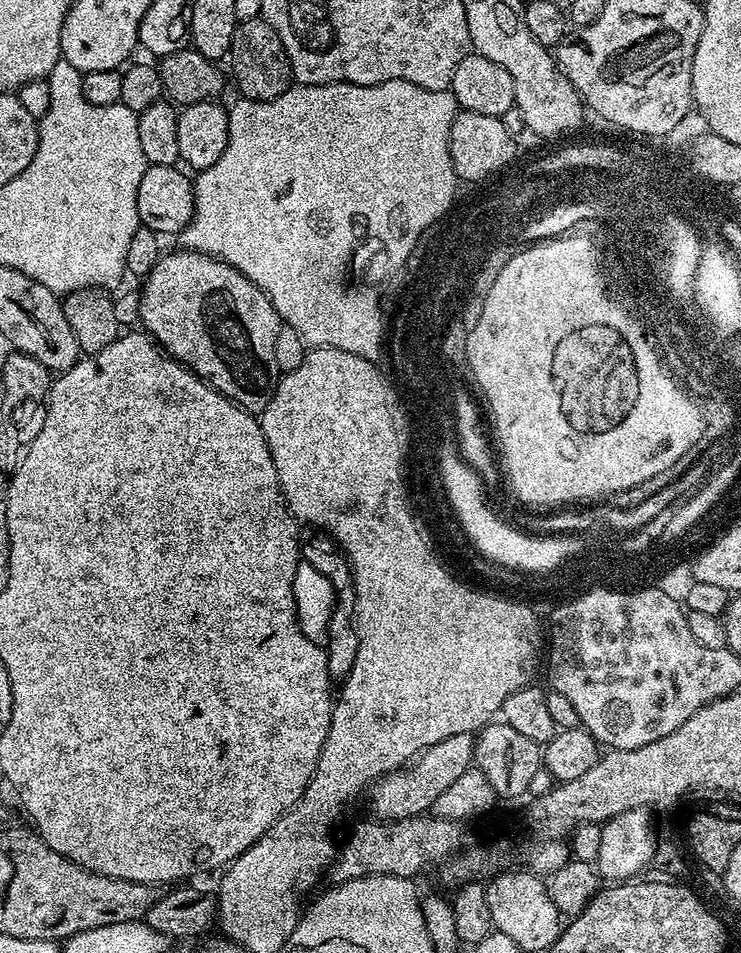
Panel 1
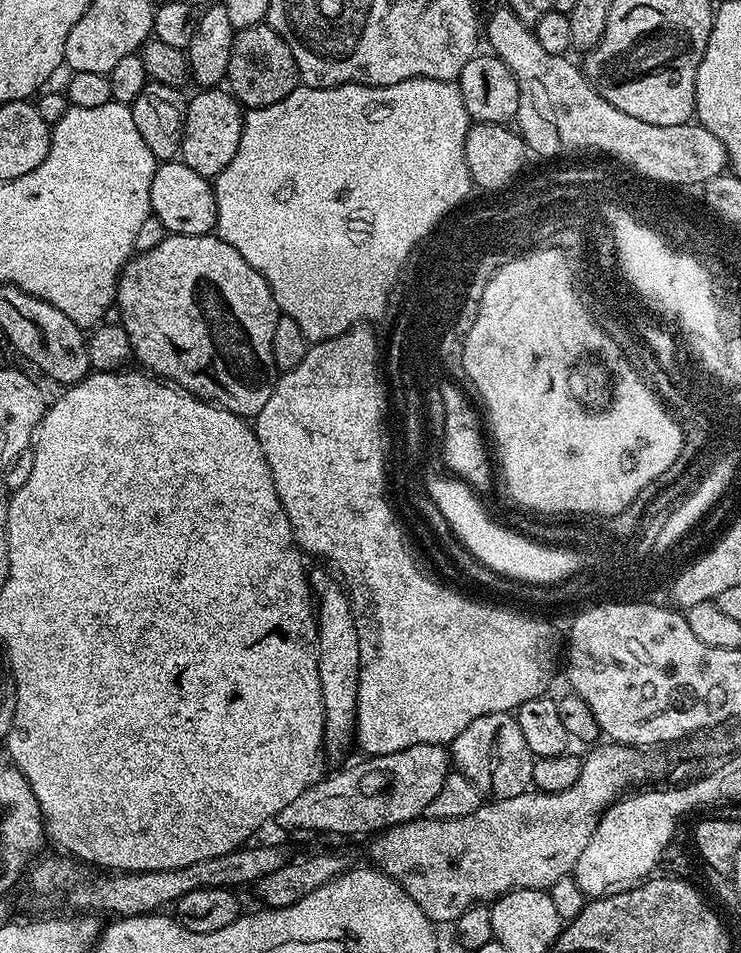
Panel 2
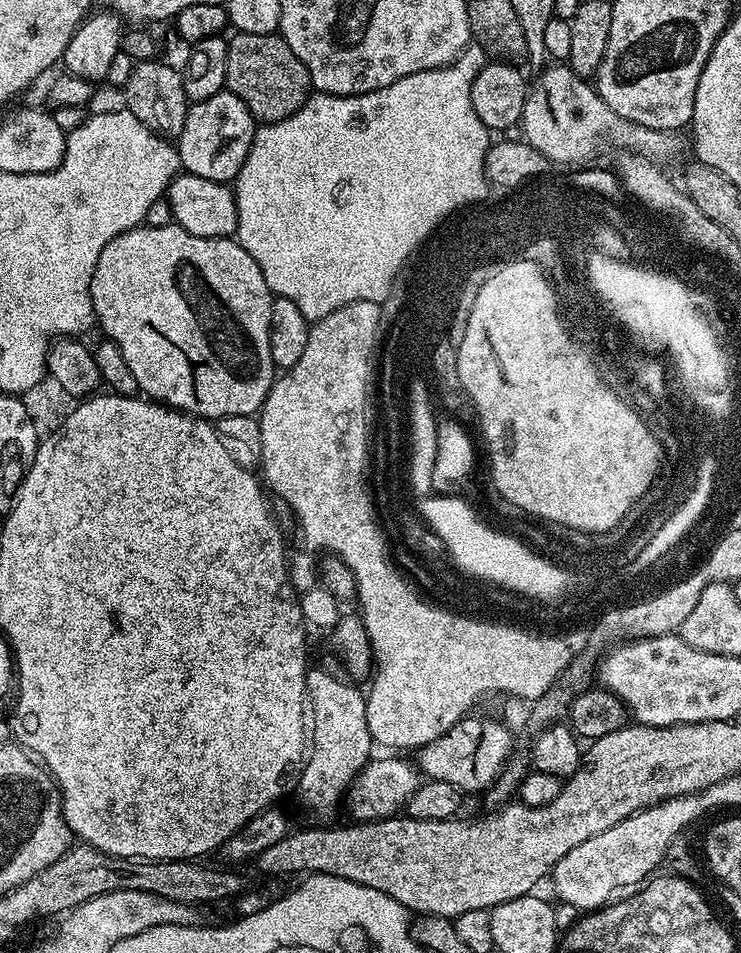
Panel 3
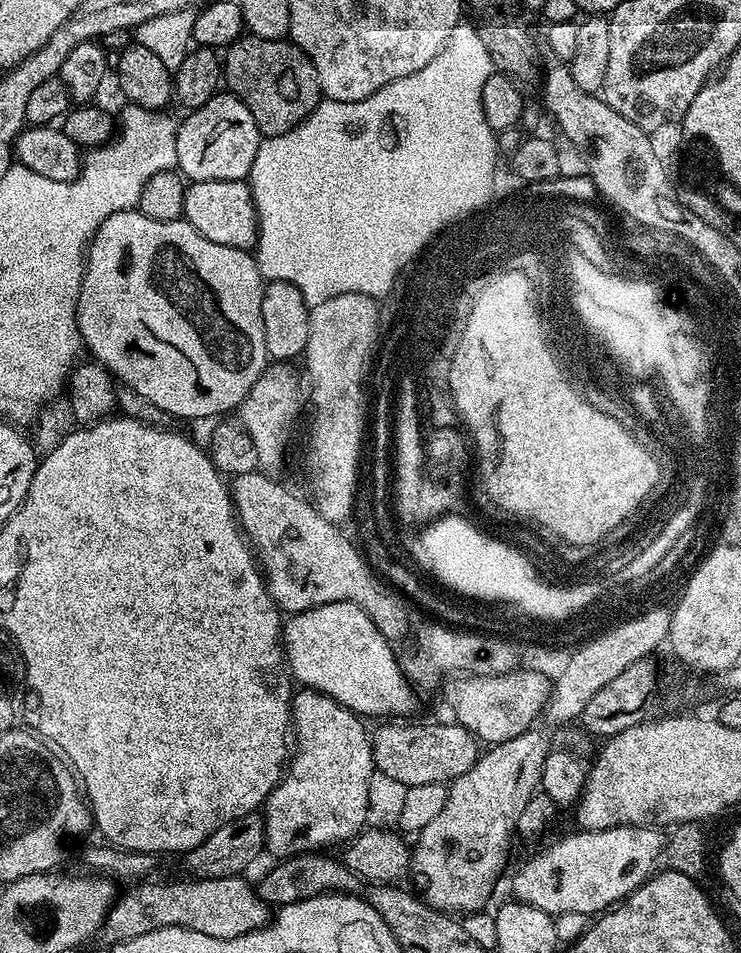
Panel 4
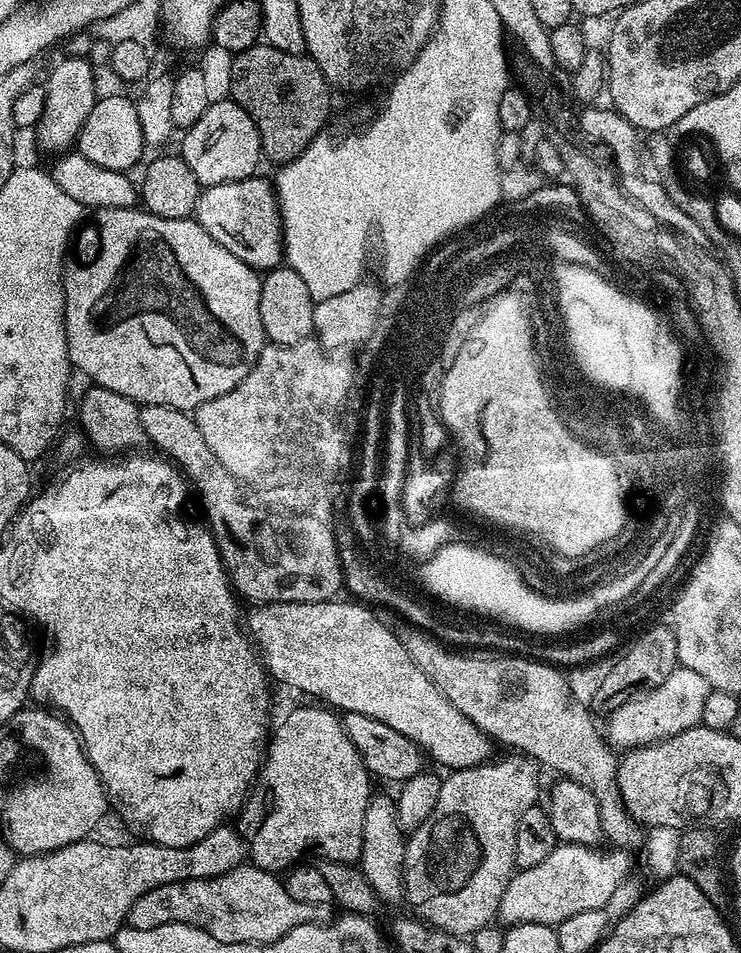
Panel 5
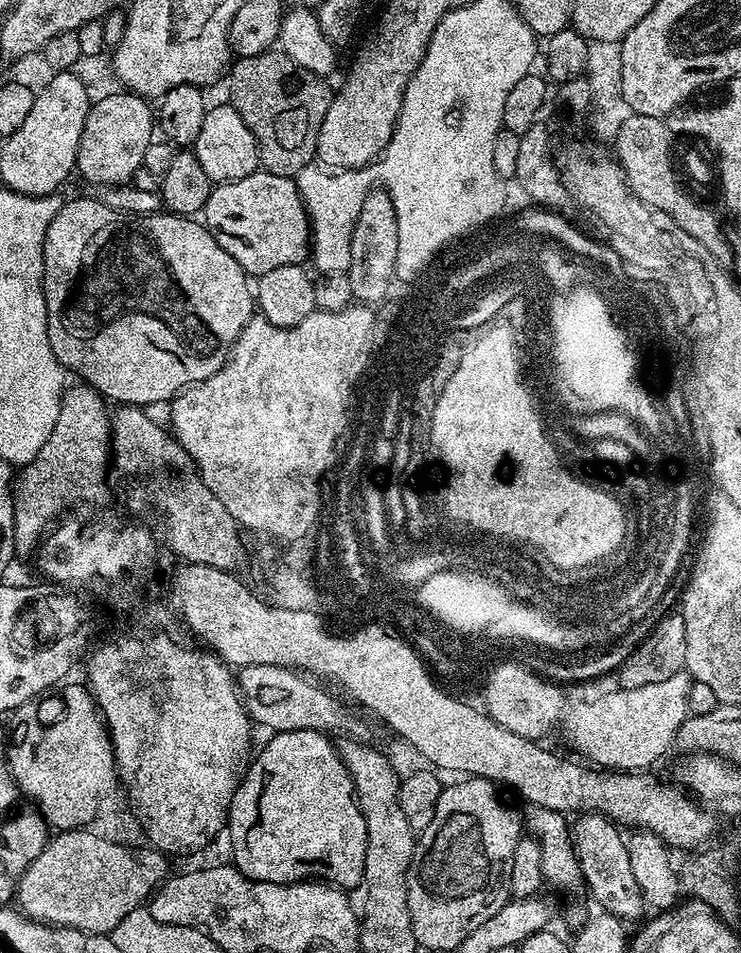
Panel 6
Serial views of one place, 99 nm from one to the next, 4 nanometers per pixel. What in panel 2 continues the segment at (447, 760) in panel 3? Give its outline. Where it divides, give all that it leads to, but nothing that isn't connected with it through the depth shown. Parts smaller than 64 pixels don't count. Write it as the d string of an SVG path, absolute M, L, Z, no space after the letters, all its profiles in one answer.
M506 712L474 718L474 722L450 742L450 760L455 771L470 778L481 793L488 794L492 788L492 800L518 798L518 794L529 791L532 788L533 759L530 746L526 746L526 734L522 734L515 715Z

